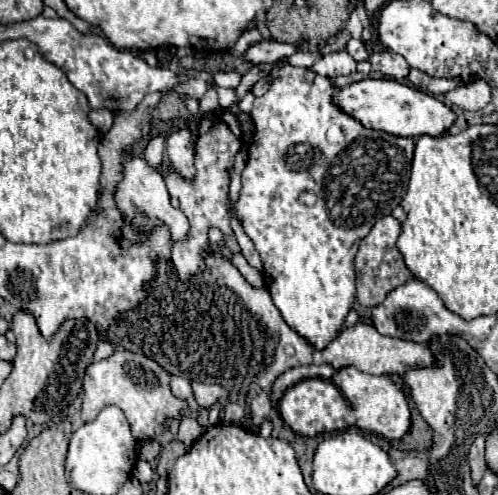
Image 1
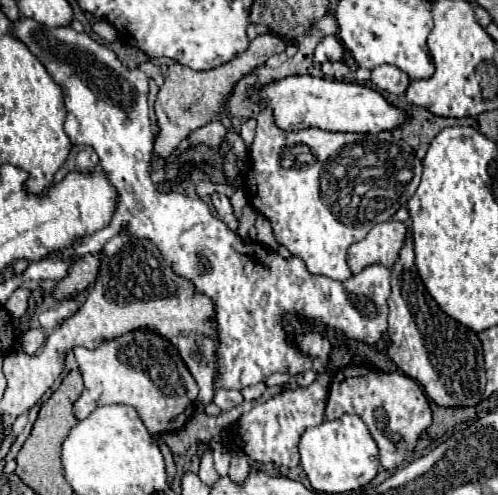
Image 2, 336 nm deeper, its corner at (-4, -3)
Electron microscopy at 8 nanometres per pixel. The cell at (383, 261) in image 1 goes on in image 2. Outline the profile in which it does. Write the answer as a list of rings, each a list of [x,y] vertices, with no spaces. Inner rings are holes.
[[[399,221],[377,223],[365,239],[353,243],[347,251],[347,263],[353,273],[359,273],[367,265],[379,263],[391,267],[405,241],[407,225]]]

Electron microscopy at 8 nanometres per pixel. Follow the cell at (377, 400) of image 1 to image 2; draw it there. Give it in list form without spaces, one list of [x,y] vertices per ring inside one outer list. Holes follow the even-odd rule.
[[[343,367],[333,375],[325,417],[337,419],[343,413],[355,413],[365,421],[379,447],[379,463],[387,471],[397,469],[405,461],[421,433],[431,425],[429,401],[417,381],[401,373],[371,371],[367,367]]]

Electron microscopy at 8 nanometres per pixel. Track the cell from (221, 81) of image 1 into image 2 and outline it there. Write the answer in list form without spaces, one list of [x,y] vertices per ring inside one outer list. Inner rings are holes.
[[[249,119],[243,123],[243,129],[241,129],[241,139],[247,147],[247,167],[249,167],[249,145],[253,143],[253,137],[255,137],[255,119]]]

